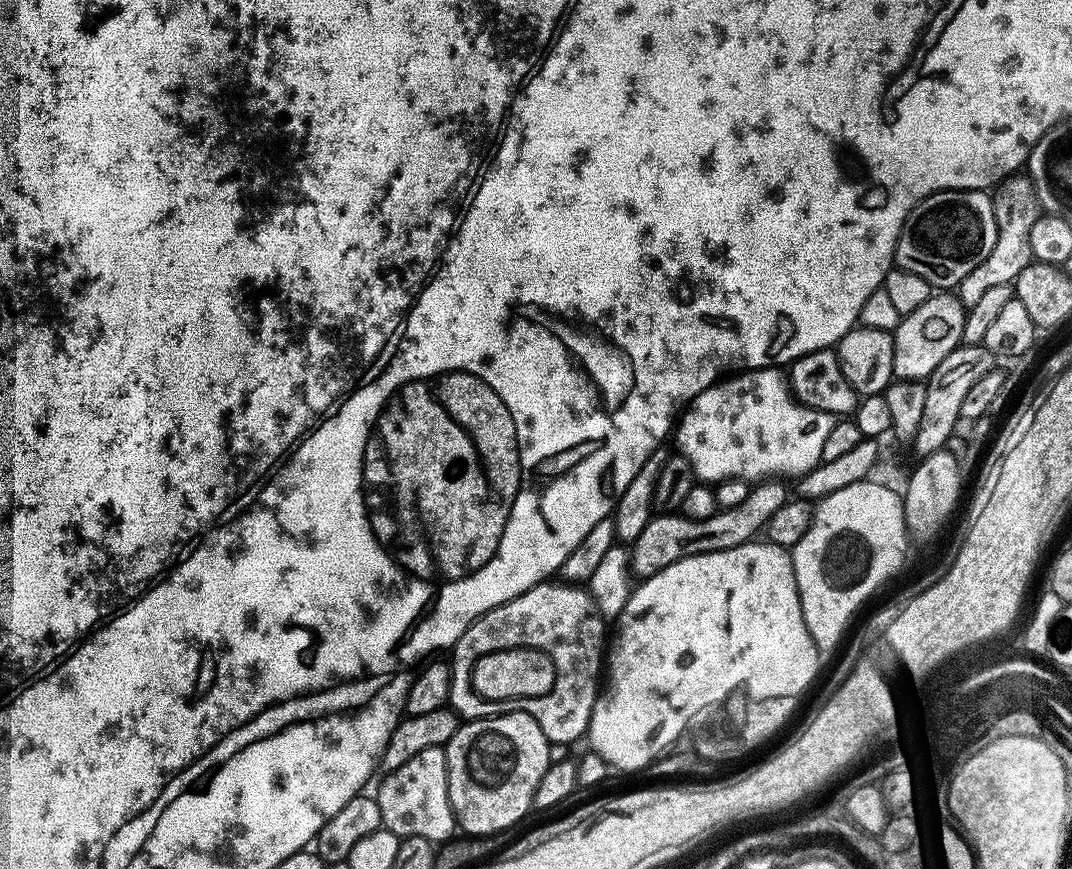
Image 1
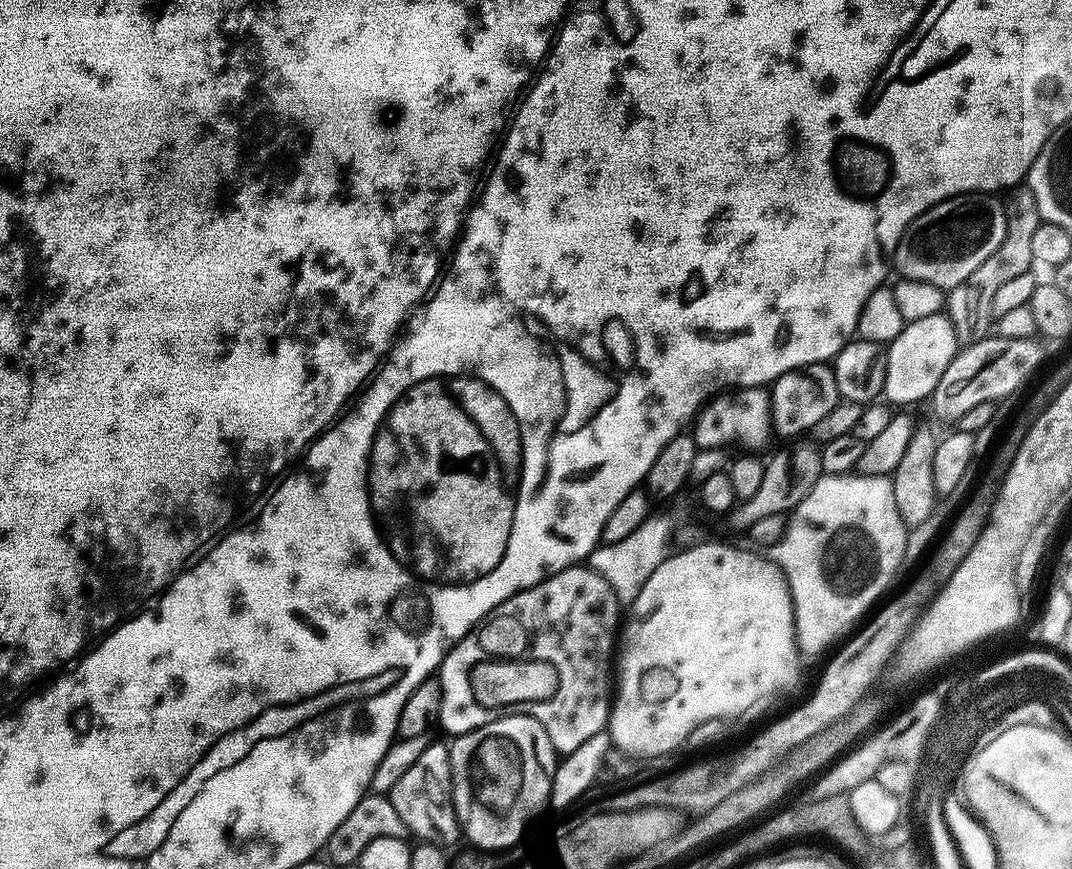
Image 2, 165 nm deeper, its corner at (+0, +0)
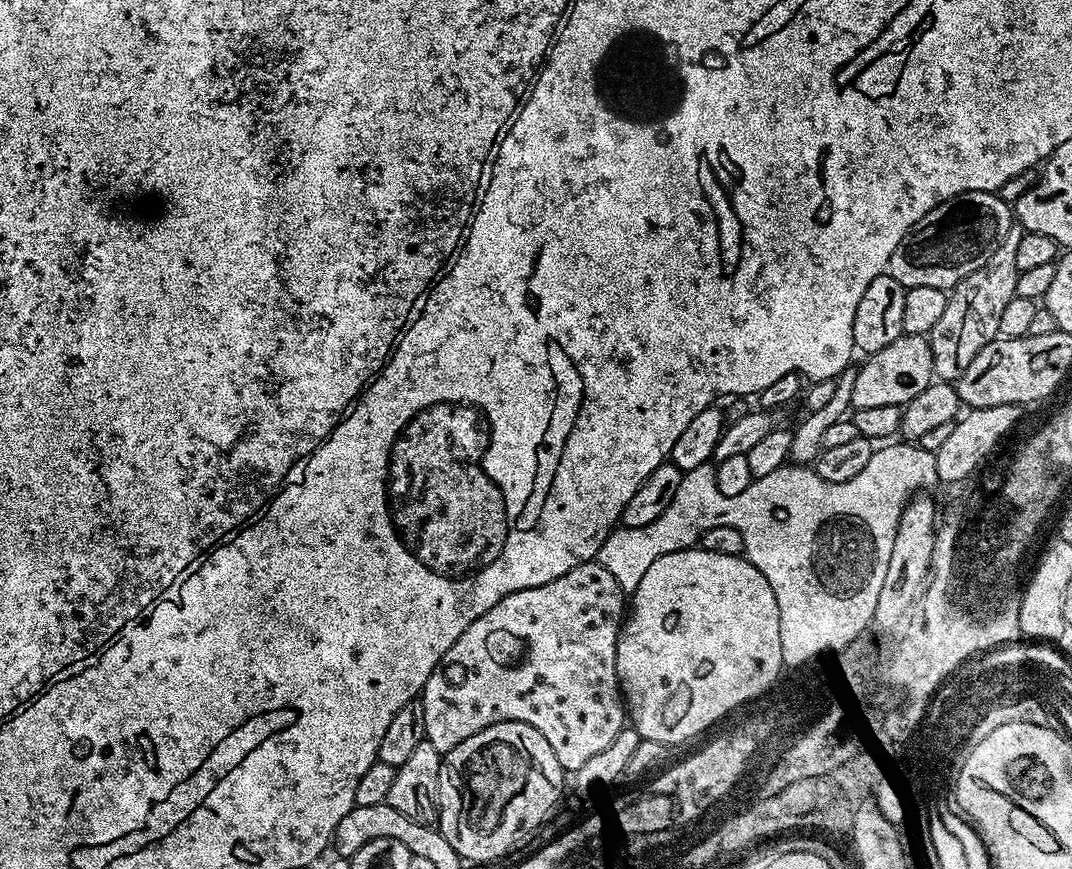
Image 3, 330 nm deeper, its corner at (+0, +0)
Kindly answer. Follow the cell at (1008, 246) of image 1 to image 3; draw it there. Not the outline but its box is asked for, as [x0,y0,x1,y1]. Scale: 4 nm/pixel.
[930,222,1025,382]

